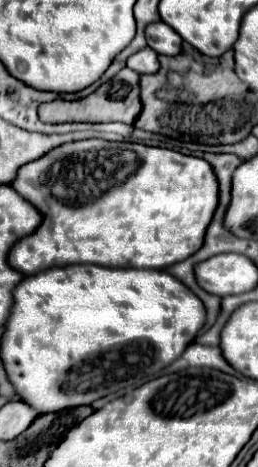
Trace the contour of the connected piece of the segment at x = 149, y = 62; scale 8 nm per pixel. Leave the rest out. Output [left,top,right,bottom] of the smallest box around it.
[127,47,159,73]

